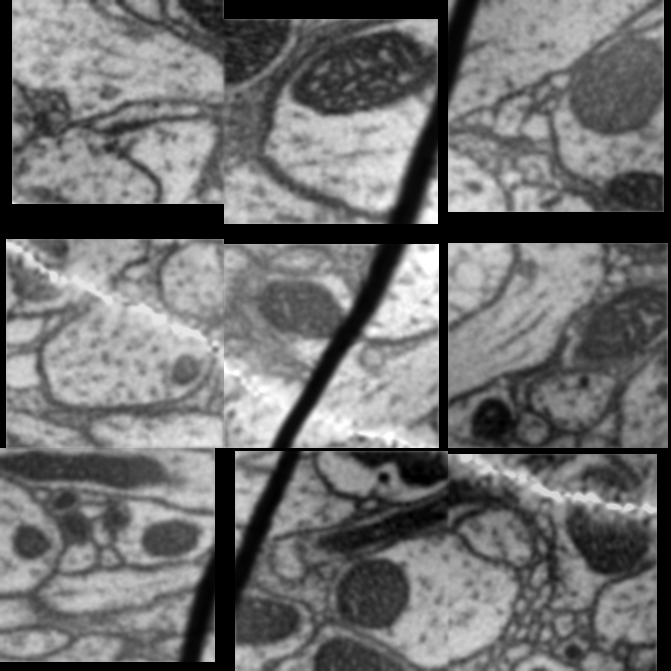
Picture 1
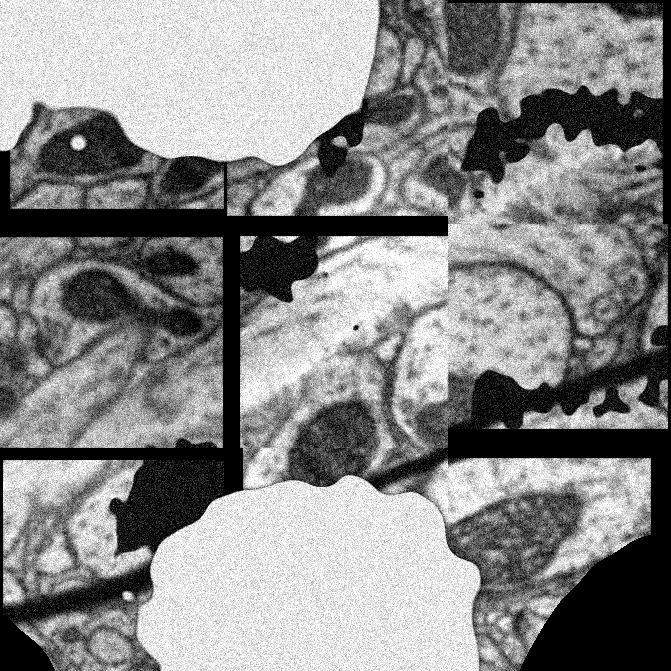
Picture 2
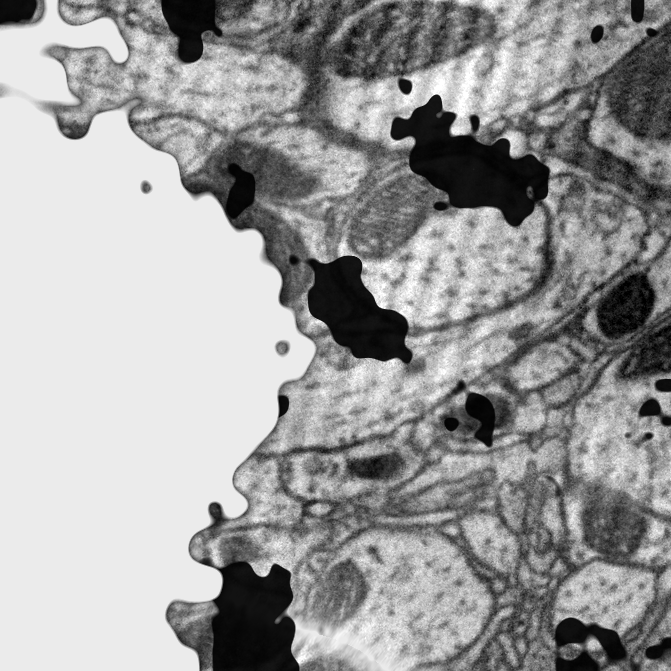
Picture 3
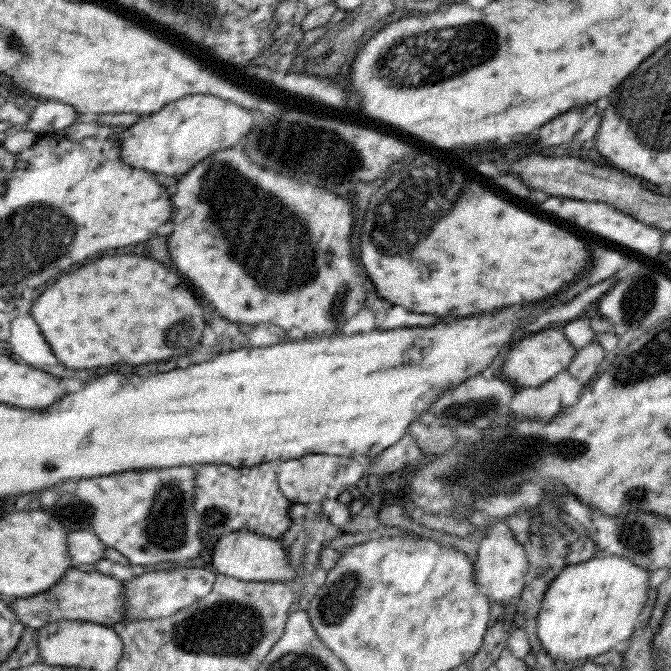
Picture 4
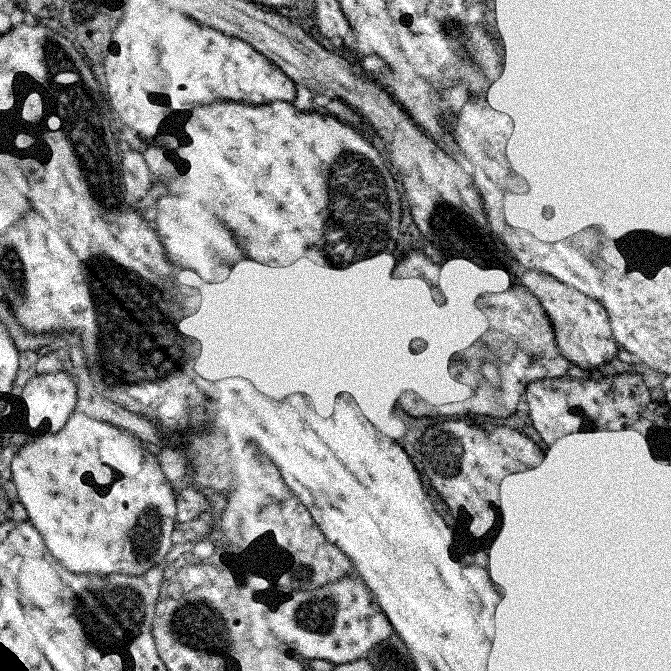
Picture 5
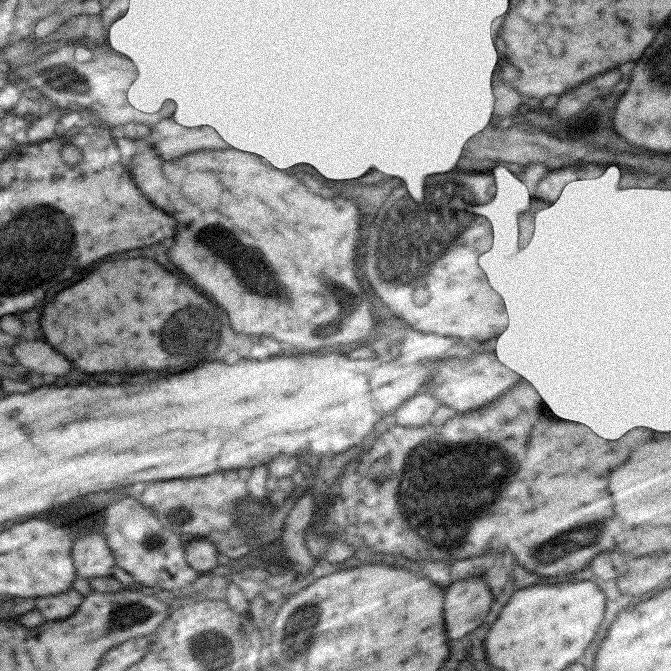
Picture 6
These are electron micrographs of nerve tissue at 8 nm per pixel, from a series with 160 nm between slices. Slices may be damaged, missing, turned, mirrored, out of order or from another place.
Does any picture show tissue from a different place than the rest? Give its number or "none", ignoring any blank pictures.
none

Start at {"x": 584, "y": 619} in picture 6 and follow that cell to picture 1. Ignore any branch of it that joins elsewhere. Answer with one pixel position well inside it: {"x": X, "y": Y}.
{"x": 651, "y": 608}

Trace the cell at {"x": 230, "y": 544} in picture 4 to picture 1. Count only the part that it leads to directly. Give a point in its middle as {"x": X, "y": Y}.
{"x": 458, "y": 493}

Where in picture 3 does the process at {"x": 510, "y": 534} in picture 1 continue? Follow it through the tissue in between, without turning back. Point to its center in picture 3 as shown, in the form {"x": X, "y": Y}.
{"x": 493, "y": 545}

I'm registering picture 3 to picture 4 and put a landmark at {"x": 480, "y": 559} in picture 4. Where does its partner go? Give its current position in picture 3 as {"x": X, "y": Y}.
{"x": 466, "y": 561}

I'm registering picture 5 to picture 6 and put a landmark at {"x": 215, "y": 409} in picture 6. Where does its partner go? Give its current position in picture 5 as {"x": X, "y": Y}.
{"x": 368, "y": 484}

